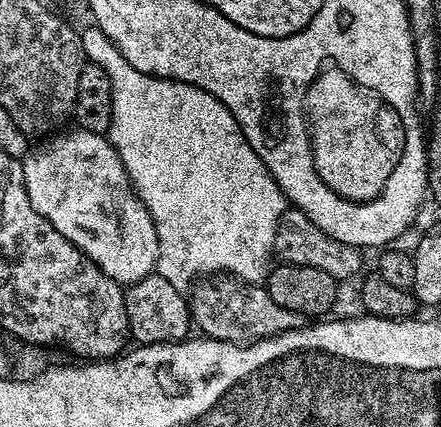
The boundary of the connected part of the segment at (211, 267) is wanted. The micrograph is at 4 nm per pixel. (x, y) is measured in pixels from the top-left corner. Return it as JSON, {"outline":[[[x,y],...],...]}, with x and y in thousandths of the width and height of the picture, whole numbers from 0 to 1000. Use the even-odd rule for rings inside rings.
{"outline":[[[222,61],[204,63],[193,70],[186,68],[184,75],[188,129],[204,148],[227,150],[238,164],[238,173],[247,173],[247,192],[256,192],[256,286],[252,288],[247,326],[274,370],[274,389],[283,389],[283,407],[297,419],[297,440],[311,454],[315,471],[329,482],[329,492],[347,511],[347,529],[356,539],[356,567],[361,569],[361,602],[351,616],[356,644],[374,651],[374,660],[392,660],[392,670],[401,670],[408,679],[431,677],[444,651],[460,651],[472,642],[540,646],[544,656],[571,670],[603,658],[610,635],[605,607],[617,607],[633,515],[651,494],[655,480],[649,464],[642,461],[639,445],[628,436],[628,426],[610,407],[601,379],[592,379],[592,370],[583,370],[574,342],[565,342],[537,276],[528,276],[519,255],[499,234],[483,230],[483,220],[474,220],[447,201],[422,197],[408,187],[376,187],[363,178],[340,178],[302,155],[293,155],[293,145],[279,133],[270,110]]]}

